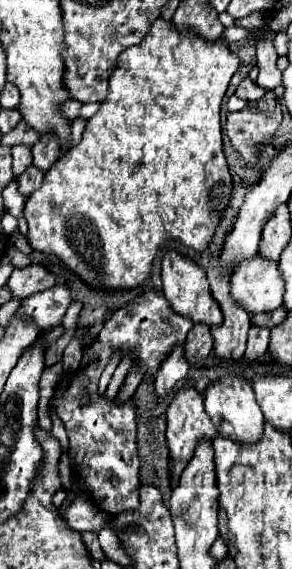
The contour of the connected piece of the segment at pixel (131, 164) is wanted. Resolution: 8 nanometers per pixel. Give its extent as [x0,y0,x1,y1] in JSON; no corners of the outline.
[24,18,240,292]

